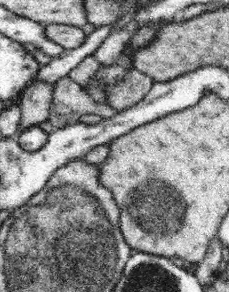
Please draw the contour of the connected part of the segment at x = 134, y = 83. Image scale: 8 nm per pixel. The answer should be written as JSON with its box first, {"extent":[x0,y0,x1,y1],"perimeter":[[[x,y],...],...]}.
{"extent":[101,69,157,111],"perimeter":[[[131,69],[125,73],[125,77],[117,83],[117,85],[103,85],[101,83],[101,91],[107,93],[107,105],[117,109],[117,111],[125,111],[135,107],[155,85],[157,81],[145,73],[139,73],[137,69]]]}

